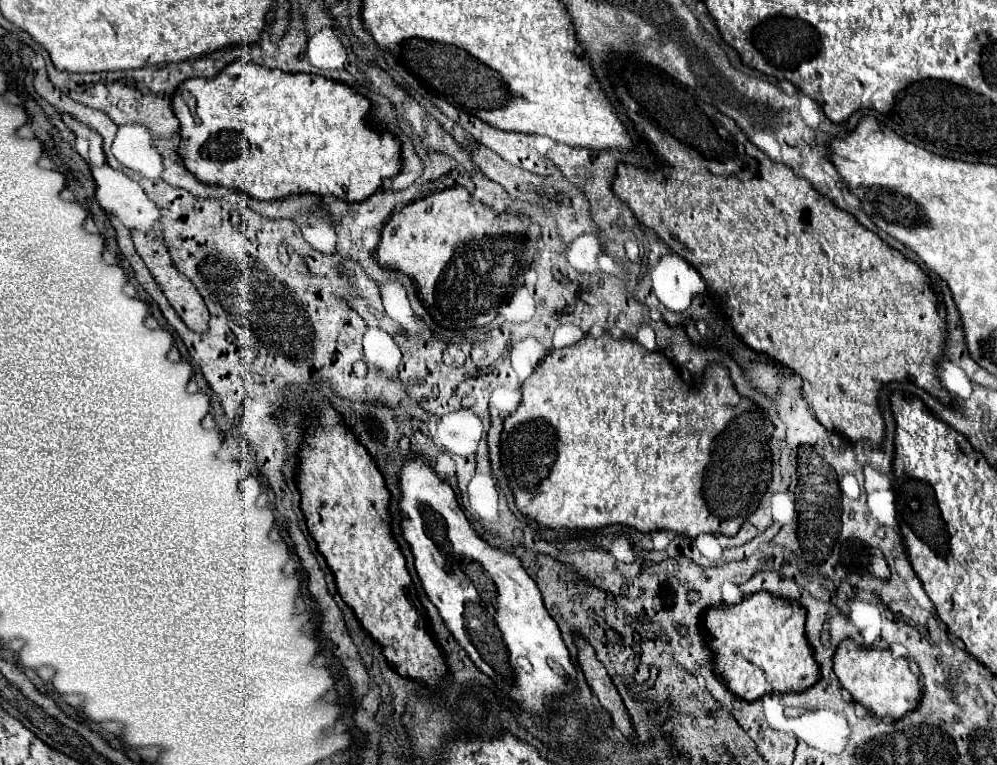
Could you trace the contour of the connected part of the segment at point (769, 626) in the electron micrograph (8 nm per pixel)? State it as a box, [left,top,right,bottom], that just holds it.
[703,592,819,702]

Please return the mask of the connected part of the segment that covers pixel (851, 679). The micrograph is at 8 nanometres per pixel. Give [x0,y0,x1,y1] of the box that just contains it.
[833,640,919,720]

